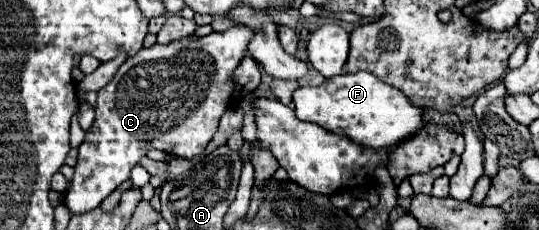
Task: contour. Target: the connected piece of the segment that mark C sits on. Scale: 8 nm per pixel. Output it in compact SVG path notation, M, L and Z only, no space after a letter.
M233 25L231 29L227 29L227 31L223 31L223 33L211 33L211 35L207 35L207 37L195 37L195 35L183 37L183 39L177 39L177 41L173 41L173 43L169 43L169 45L153 45L151 49L141 49L141 51L137 51L137 55L129 57L129 59L119 67L119 71L115 73L115 77L99 91L99 103L97 103L97 107L95 107L95 121L93 121L91 129L85 133L85 141L79 145L79 161L77 161L77 165L75 165L75 175L73 175L73 179L71 179L71 189L67 189L67 193L65 193L65 197L63 197L65 205L69 207L69 211L71 211L71 213L87 213L87 211L91 211L91 209L97 209L99 203L101 203L111 191L115 191L123 181L129 179L131 169L145 157L145 153L147 153L149 149L159 149L159 151L165 151L165 153L171 153L171 155L177 155L177 157L185 157L185 159L191 159L193 155L203 153L205 147L207 147L207 143L213 139L213 135L215 135L215 131L217 131L217 125L219 125L221 115L223 115L223 113L231 107L231 103L233 103L233 93L237 91L237 83L235 83L235 79L233 79L233 73L235 73L237 65L241 63L241 59L247 55L247 45L249 45L251 39L253 39L253 31L251 31L249 27L245 27L245 25Z

